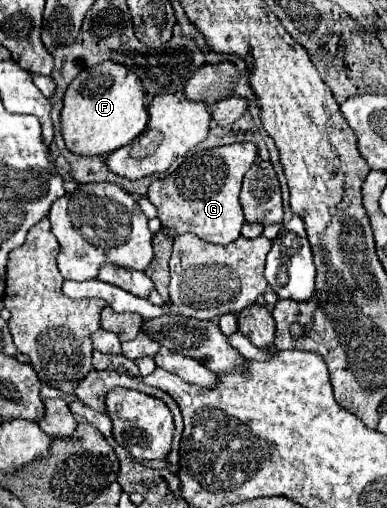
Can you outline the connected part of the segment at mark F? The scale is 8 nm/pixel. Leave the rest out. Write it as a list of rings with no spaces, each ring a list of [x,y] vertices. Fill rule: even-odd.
[[[100,63],[92,69],[84,69],[66,89],[64,101],[62,101],[62,111],[60,111],[60,133],[66,143],[66,149],[82,155],[82,157],[92,157],[92,155],[110,155],[112,151],[128,145],[132,139],[136,139],[148,123],[148,111],[146,111],[146,93],[140,87],[140,79],[128,71],[120,63]]]

